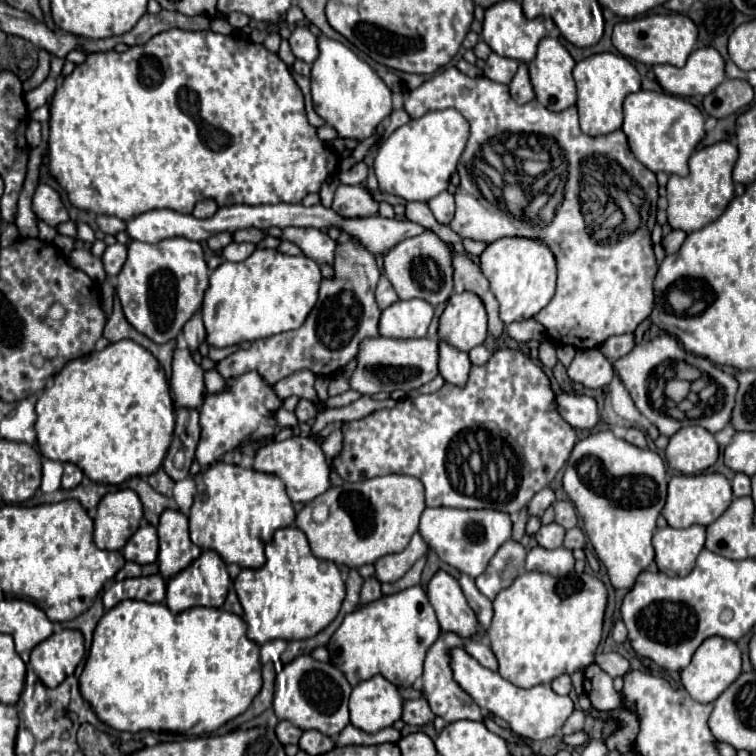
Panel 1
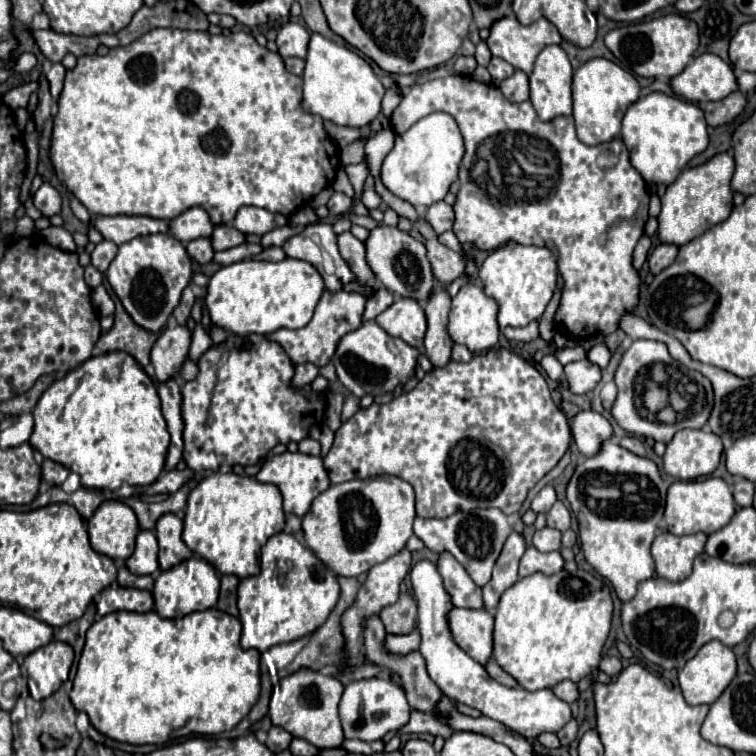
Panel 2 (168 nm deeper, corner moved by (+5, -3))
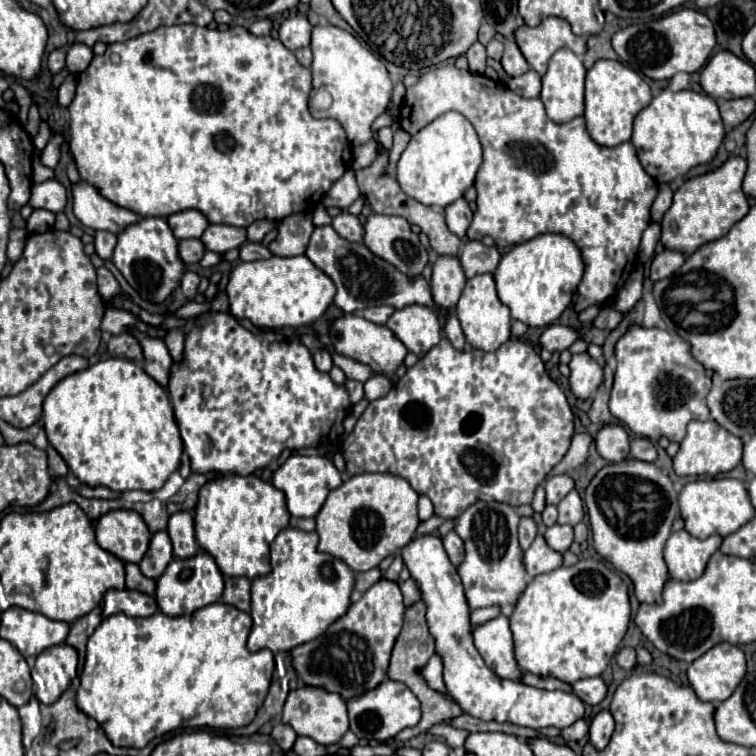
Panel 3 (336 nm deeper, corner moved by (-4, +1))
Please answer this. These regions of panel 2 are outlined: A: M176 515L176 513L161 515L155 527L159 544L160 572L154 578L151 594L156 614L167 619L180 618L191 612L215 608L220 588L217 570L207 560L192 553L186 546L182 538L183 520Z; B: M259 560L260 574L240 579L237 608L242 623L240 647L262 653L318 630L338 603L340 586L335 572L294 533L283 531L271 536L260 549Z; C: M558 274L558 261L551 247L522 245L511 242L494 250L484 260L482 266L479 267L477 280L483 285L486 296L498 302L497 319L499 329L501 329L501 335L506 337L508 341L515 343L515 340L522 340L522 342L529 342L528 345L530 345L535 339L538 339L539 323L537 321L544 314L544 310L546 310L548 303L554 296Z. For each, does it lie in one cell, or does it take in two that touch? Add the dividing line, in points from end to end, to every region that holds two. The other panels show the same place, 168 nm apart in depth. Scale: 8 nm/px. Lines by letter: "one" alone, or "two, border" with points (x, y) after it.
A: two, border (194, 555), (177, 563), (160, 571)
B: one
C: two, border (536, 321), (531, 321), (522, 326), (507, 325), (501, 329)

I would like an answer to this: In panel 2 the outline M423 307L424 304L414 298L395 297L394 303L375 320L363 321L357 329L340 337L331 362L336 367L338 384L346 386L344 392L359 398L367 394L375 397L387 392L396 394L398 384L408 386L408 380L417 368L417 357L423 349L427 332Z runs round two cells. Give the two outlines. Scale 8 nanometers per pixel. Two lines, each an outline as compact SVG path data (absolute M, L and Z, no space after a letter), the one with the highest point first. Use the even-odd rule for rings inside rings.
M395 297L394 303L376 316L376 324L393 338L401 338L405 344L422 351L424 339L427 332L427 320L424 312L424 304L414 298Z
M375 320L363 321L363 323L351 332L344 333L344 336L340 337L340 341L337 341L336 352L333 353L331 358L332 364L334 364L336 374L338 376L338 384L344 384L346 389L344 392L349 392L353 396L362 398L367 394L380 396L382 394L394 393L398 384L404 384L404 387L408 386L408 380L414 376L415 368L417 368L417 357L419 350L408 346L401 338L393 338L388 335L384 329L382 329Z

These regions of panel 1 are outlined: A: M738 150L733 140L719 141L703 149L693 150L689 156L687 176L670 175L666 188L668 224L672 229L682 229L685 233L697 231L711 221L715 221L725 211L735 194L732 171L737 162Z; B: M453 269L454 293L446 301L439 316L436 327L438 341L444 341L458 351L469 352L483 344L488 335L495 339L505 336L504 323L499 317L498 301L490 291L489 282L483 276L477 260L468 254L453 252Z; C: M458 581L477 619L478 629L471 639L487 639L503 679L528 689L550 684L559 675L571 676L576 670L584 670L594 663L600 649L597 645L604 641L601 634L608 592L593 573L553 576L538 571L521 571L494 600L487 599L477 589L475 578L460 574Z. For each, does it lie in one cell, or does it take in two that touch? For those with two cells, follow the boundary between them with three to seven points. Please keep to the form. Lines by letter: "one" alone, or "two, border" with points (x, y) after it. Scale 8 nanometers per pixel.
A: one
B: two, border (454, 293), (470, 291), (481, 301), (487, 318), (486, 331), (488, 334)
C: two, border (492, 600), (492, 617), (485, 634), (486, 638)

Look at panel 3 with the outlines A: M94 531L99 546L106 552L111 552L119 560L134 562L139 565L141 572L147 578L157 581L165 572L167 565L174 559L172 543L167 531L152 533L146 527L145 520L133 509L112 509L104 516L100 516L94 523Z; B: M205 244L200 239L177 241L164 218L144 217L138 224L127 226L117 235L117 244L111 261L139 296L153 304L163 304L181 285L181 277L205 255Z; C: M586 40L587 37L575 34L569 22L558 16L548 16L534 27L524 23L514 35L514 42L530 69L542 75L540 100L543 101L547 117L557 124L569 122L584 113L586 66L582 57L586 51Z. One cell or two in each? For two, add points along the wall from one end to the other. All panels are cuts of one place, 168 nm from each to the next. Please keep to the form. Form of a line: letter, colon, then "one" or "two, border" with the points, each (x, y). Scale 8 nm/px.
A: two, border (152, 533), (148, 546), (138, 563)
B: two, border (179, 241), (177, 253), (187, 267)
C: two, border (581, 57), (568, 47), (560, 47), (548, 59), (544, 75)

